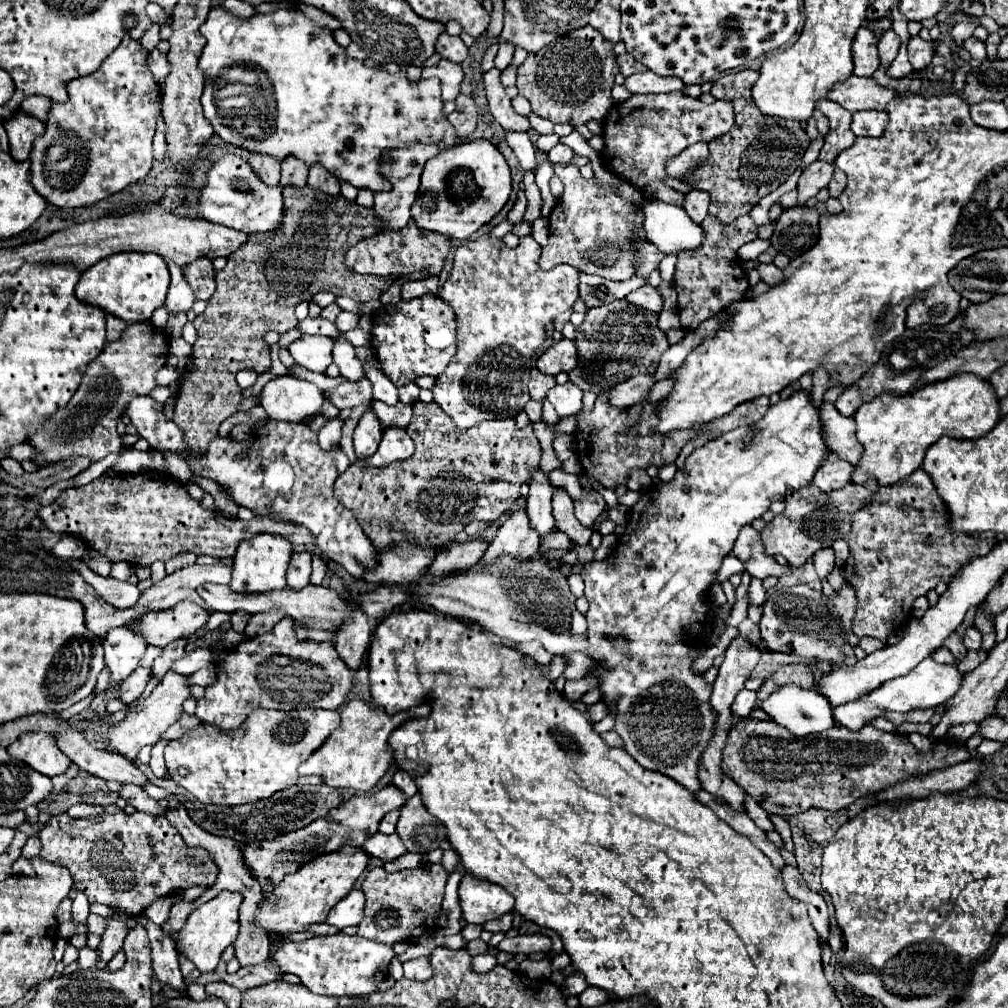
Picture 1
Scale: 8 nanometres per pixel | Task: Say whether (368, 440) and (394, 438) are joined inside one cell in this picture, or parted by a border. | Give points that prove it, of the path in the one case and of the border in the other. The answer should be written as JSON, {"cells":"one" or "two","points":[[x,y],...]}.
{"cells":"two","points":[[363,460],[366,460],[368,457],[371,457],[372,455],[374,455],[374,453],[376,453],[380,441],[383,437],[383,430]]}

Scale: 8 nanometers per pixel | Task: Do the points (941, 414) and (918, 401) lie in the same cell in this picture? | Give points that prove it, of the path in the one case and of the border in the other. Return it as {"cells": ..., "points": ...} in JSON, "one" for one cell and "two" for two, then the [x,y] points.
{"cells":"one","points":[[941,400],[932,404]]}

